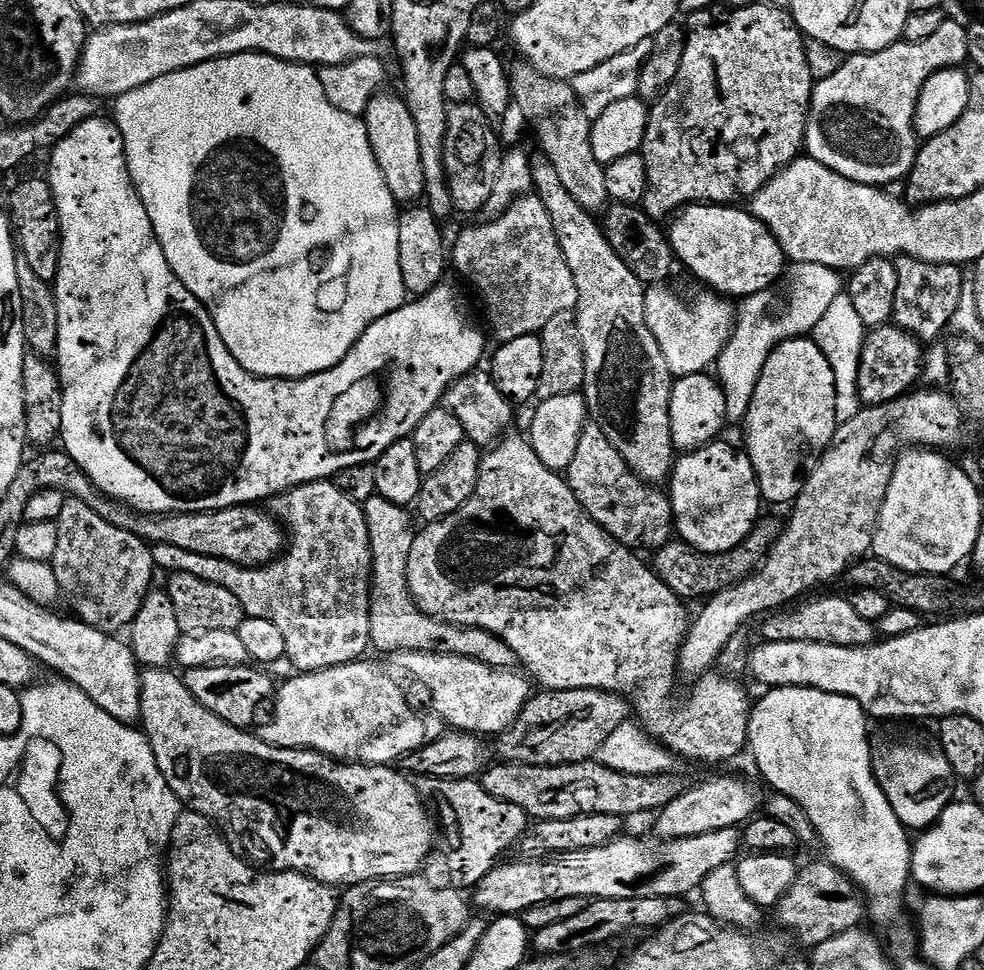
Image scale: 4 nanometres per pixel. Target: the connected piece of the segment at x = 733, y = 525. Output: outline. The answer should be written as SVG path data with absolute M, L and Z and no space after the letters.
M724 439L685 451L675 461L670 477L675 531L689 549L697 552L734 550L749 536L762 514L760 484L751 457L741 445L739 448Z

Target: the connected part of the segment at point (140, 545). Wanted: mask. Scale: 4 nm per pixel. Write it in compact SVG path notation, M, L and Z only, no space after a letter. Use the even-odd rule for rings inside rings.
M72 497L65 499L56 529L58 545L50 563L61 595L68 598L77 619L113 634L131 627L153 587L156 567L151 545L132 531L114 526L86 502Z

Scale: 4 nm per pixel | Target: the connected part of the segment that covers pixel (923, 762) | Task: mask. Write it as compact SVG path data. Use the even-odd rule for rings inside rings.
M877 739L872 746L872 769L890 806L894 806L894 814L898 814L909 830L932 827L948 805L953 803L954 796L944 788L936 788L954 776L951 762L939 747L919 748L916 744L896 744L892 748L890 741Z

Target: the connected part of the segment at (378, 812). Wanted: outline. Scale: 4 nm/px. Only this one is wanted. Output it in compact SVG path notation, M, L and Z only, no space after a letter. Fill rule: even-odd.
M167 667L148 668L140 677L140 689L142 698L140 699L139 723L142 725L144 735L148 737L154 758L158 762L158 768L162 770L170 790L174 790L181 805L187 806L191 811L200 812L209 820L216 822L220 817L220 812L228 816L228 804L232 804L232 816L244 816L244 828L256 828L256 816L260 816L260 828L264 828L268 836L276 836L280 844L296 844L296 848L300 848L300 860L292 860L292 864L296 864L296 872L308 873L309 876L325 884L349 886L368 881L380 882L384 880L380 872L394 872L398 877L403 877L419 873L424 868L422 867L424 859L432 852L432 820L428 817L427 810L424 809L425 797L403 771L383 764L341 762L330 756L323 756L320 752L311 752L308 748L279 748L273 744L267 744L259 735L251 736L253 734L251 731L230 726L222 718L210 714L210 710L206 710L206 706L202 706L202 702L198 702L194 694L190 694L183 679L179 675L175 676Z

